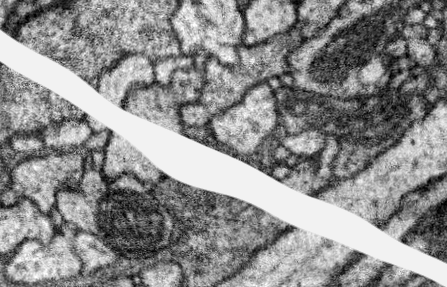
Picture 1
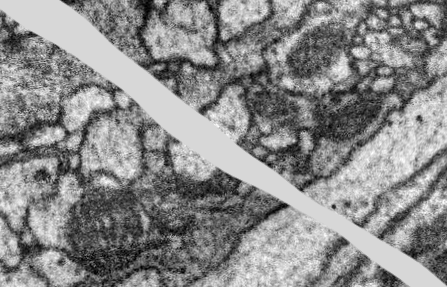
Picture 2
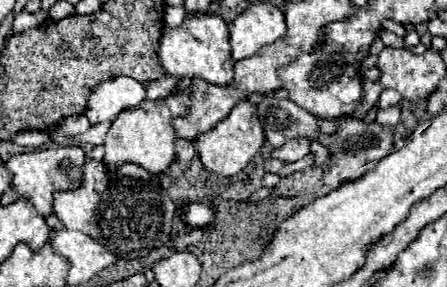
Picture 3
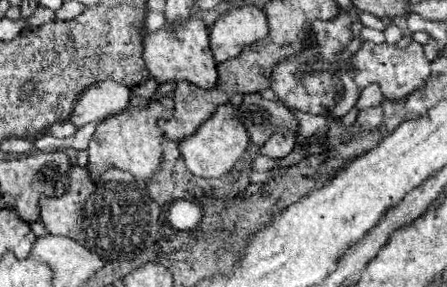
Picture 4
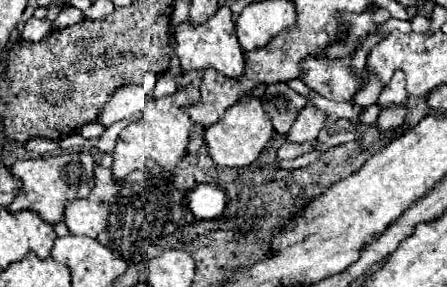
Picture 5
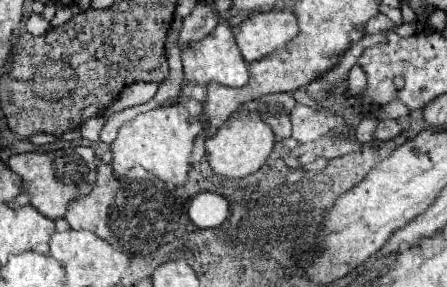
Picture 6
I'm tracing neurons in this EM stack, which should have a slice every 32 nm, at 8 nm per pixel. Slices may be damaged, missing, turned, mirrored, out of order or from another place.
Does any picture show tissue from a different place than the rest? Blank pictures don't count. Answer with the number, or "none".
none

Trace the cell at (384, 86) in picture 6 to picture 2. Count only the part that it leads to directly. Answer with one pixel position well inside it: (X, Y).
(398, 53)

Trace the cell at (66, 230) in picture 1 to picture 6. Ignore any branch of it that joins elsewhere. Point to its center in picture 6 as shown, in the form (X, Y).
(36, 281)

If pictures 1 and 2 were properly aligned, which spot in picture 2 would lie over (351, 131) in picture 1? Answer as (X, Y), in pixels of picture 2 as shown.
(325, 129)

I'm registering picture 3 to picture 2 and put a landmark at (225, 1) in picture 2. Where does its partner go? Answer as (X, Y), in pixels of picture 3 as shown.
(240, 17)

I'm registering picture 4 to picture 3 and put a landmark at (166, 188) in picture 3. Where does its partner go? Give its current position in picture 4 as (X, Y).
(151, 190)

